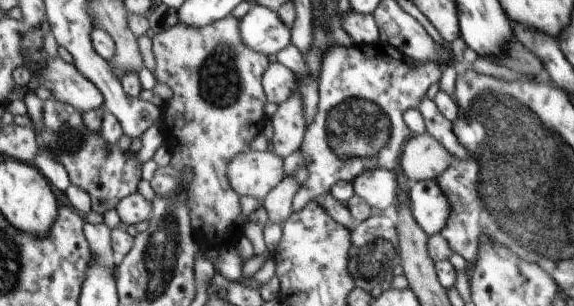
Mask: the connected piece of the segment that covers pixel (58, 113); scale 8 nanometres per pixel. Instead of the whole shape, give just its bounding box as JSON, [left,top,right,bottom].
[39,96,143,214]

